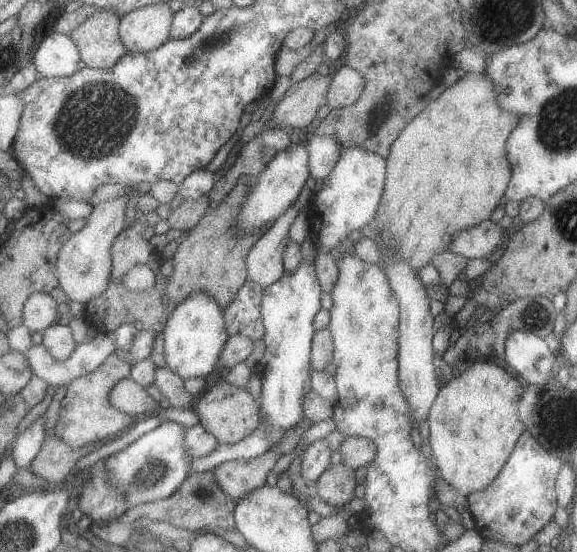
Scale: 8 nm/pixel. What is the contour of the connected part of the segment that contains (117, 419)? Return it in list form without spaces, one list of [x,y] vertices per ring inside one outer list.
[[[113,353],[99,370],[73,380],[67,387],[66,397],[61,403],[60,417],[56,424],[56,436],[85,453],[91,444],[97,444],[111,436],[119,436],[121,432],[127,432],[135,426],[139,416],[127,414],[115,408],[111,402],[111,392],[123,379],[130,378],[133,374],[133,367],[132,360],[126,360],[126,357]]]

